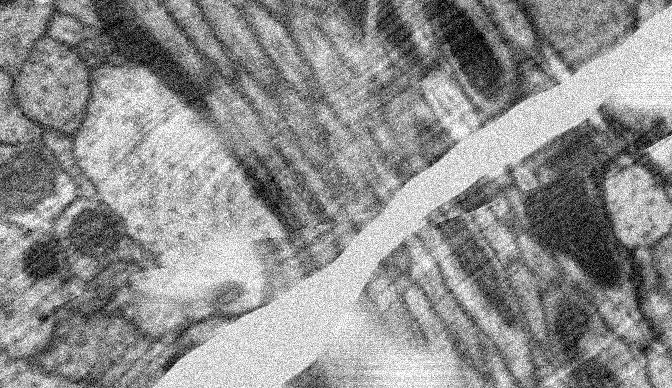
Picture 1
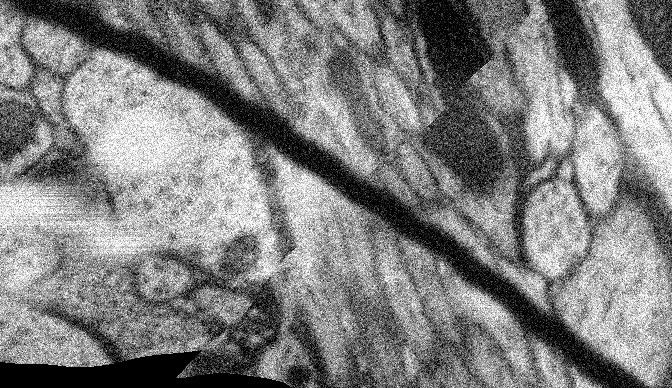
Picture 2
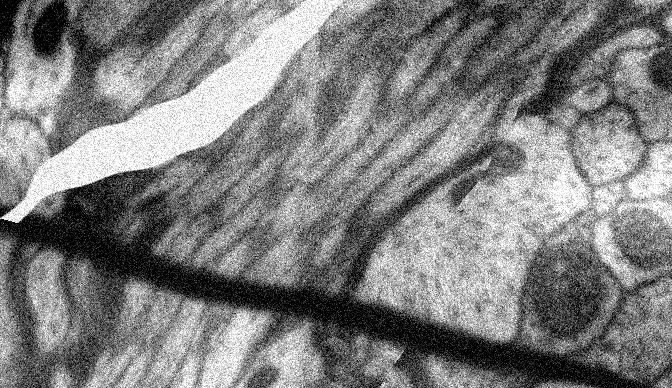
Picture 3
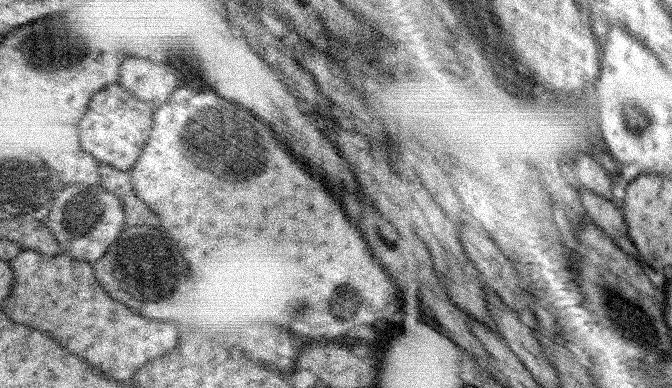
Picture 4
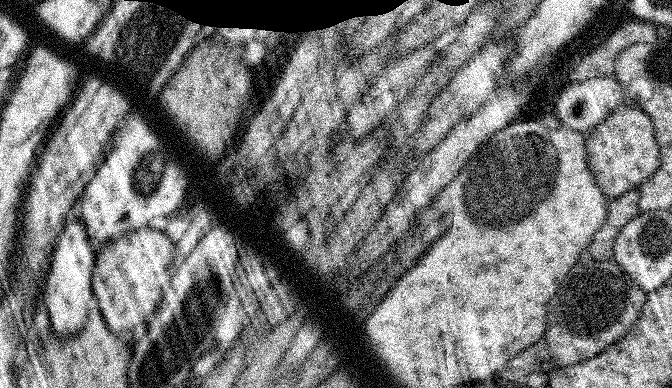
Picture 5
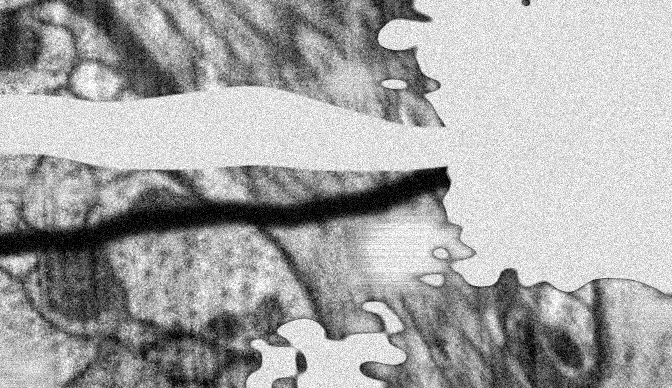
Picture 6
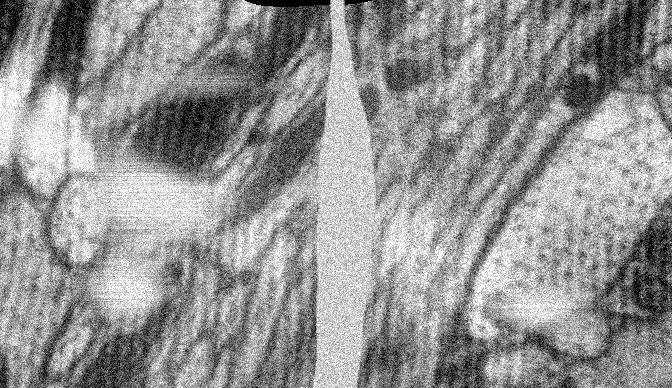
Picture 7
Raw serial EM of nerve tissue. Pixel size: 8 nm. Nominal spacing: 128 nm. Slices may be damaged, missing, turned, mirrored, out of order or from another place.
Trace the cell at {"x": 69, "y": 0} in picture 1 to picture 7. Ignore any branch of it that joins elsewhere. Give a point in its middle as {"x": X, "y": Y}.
{"x": 662, "y": 28}

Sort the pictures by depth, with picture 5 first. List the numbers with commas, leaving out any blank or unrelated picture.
5, 4, 6, 3, 2, 7, 1

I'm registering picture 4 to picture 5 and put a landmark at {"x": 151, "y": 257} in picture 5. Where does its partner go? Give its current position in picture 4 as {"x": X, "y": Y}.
{"x": 632, "y": 217}

